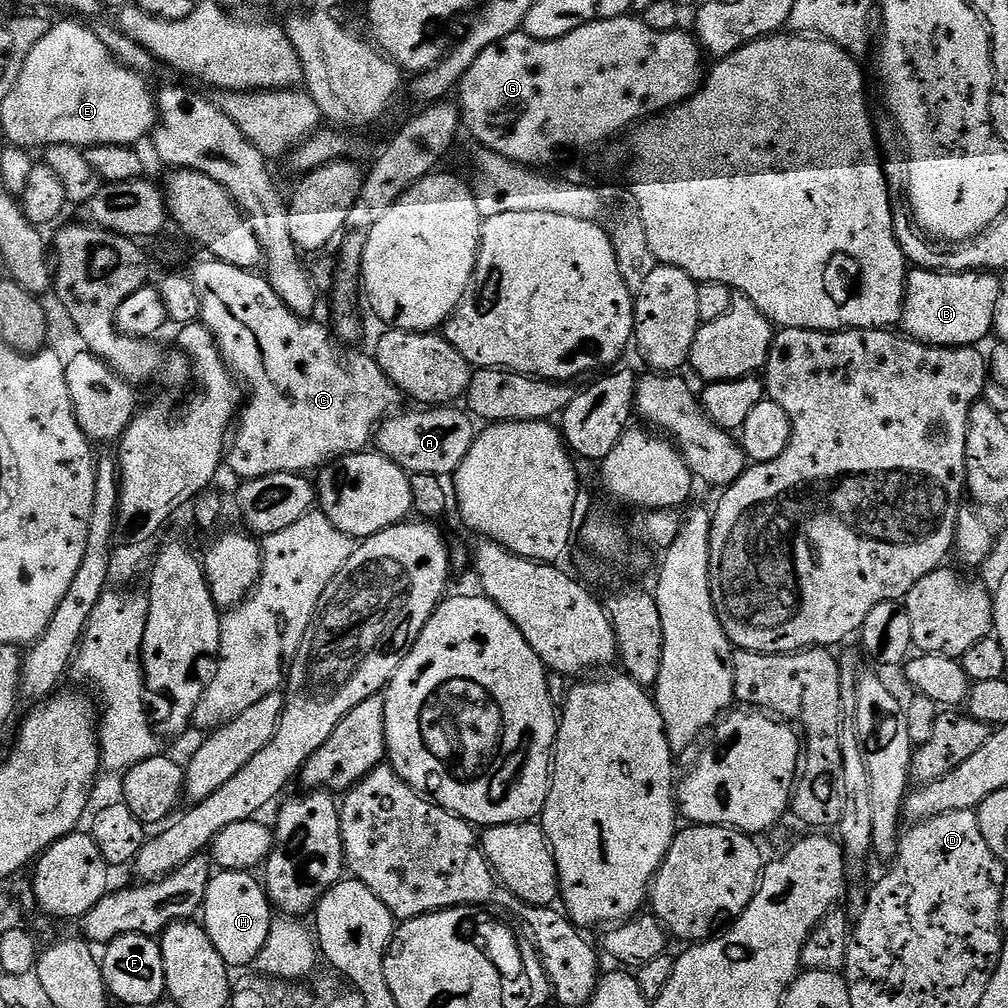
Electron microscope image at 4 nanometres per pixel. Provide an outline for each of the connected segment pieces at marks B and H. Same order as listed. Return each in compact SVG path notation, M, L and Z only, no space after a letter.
M911 269L904 296L901 329L911 339L941 348L979 345L995 329L1001 279L995 273L941 273L933 269Z
M217 871L208 881L204 895L202 926L208 932L210 942L214 942L214 950L222 954L225 964L232 970L244 968L247 964L255 965L274 931L274 905L268 899L265 885L254 877L252 872Z

